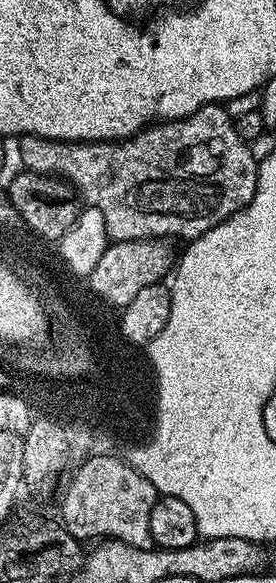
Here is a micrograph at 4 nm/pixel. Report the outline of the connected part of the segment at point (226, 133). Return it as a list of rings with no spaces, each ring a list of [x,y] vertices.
[[[209,103],[187,119],[158,121],[128,139],[113,143],[66,143],[62,139],[23,135],[18,139],[20,161],[27,171],[65,179],[76,189],[85,206],[100,209],[100,213],[104,213],[104,225],[115,243],[166,239],[170,235],[189,241],[199,239],[208,229],[242,211],[256,193],[259,160],[256,155],[254,159],[254,147],[236,133],[234,121],[225,106]]]

